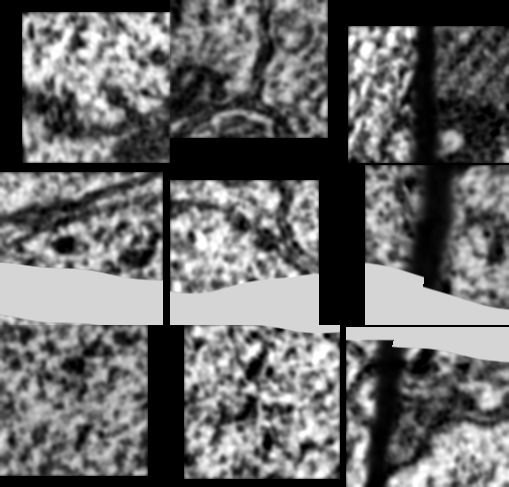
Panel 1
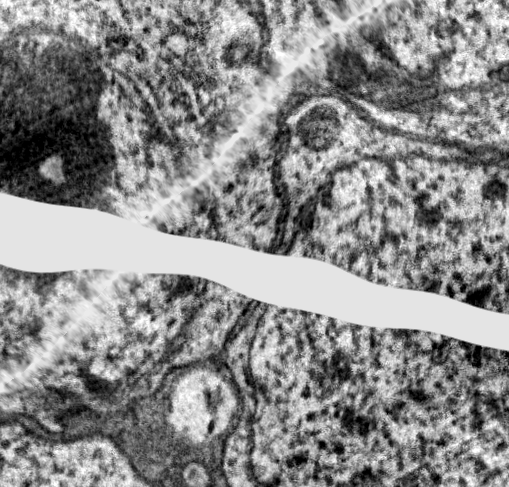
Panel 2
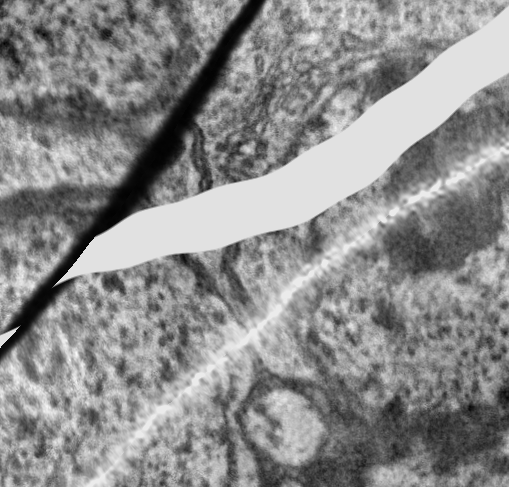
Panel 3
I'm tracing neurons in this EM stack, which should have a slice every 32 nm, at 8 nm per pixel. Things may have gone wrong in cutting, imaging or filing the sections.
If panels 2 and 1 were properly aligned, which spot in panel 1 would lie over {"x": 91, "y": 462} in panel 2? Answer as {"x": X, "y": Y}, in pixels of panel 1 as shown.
{"x": 460, "y": 441}

